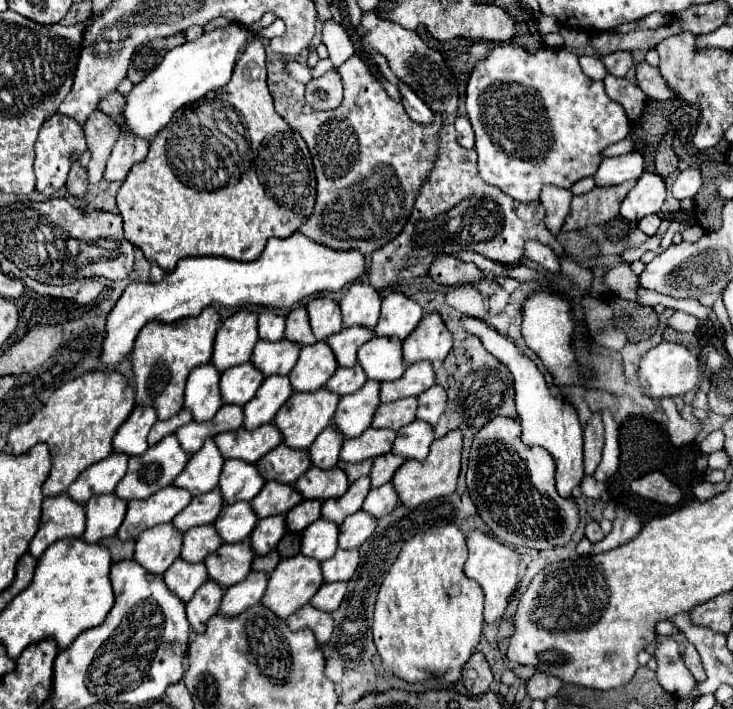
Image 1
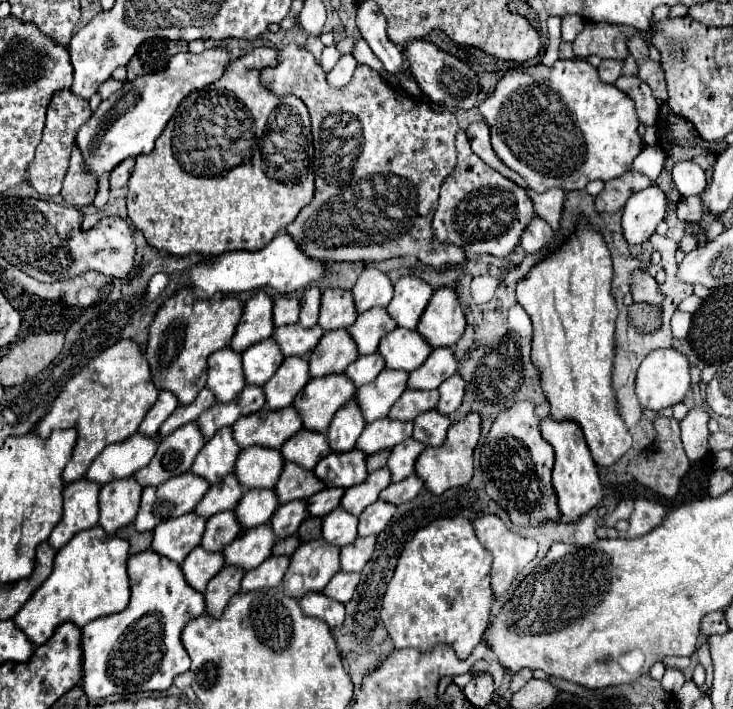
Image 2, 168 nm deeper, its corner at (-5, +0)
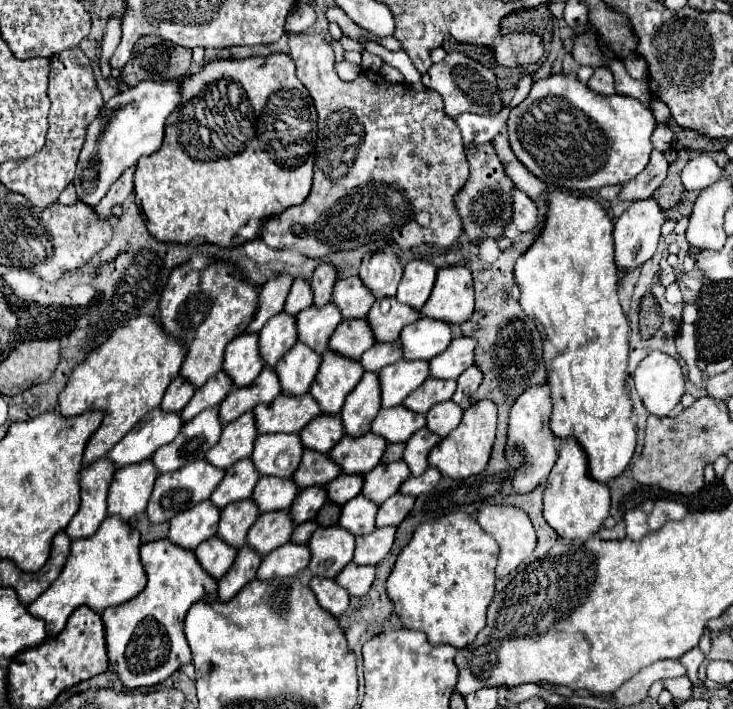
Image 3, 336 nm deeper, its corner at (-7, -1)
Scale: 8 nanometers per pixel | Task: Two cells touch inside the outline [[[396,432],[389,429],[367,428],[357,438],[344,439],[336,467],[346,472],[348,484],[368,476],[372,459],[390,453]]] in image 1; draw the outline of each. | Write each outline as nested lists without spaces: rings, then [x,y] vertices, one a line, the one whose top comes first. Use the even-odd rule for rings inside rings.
[[[367,428],[357,438],[344,439],[339,454],[340,460],[356,464],[388,454],[395,437],[396,432],[393,430]]]
[[[372,459],[364,460],[364,462],[356,464],[340,460],[340,462],[336,464],[336,467],[341,468],[341,470],[346,472],[348,484],[351,485],[353,482],[357,481],[357,479],[368,476],[372,468]]]

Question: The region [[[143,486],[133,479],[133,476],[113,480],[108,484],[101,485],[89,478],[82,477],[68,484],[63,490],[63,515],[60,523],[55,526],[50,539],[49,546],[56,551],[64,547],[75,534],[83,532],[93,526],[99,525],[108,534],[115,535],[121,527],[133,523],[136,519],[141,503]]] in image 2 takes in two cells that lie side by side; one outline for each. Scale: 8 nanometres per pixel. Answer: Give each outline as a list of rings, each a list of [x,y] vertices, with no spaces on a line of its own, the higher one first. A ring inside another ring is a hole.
[[[133,476],[101,485],[98,525],[115,535],[121,527],[133,523],[141,503],[143,486]]]
[[[86,477],[79,478],[65,487],[62,519],[47,540],[49,546],[58,551],[78,532],[98,525],[100,489],[101,484]]]

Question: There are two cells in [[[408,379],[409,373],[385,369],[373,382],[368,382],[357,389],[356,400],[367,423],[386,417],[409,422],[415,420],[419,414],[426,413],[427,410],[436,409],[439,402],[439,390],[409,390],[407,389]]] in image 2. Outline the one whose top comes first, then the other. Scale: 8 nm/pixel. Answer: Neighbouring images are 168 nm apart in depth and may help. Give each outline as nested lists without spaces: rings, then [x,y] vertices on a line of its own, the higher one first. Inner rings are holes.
[[[385,369],[373,382],[357,389],[356,400],[367,423],[388,416],[392,405],[407,390],[408,379],[409,373]]]
[[[405,390],[397,402],[392,405],[388,418],[409,422],[427,410],[436,409],[439,402],[439,390]]]

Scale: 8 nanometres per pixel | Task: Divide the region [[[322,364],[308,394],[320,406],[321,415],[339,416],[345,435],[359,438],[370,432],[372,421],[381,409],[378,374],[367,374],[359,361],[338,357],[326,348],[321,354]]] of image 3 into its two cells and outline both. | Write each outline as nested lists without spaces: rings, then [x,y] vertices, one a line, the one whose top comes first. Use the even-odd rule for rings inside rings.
[[[326,348],[322,364],[308,394],[320,406],[321,415],[339,416],[347,395],[365,375],[359,361],[338,357]]]
[[[378,374],[362,376],[340,410],[339,417],[345,435],[359,438],[370,432],[372,421],[381,409],[380,382]]]

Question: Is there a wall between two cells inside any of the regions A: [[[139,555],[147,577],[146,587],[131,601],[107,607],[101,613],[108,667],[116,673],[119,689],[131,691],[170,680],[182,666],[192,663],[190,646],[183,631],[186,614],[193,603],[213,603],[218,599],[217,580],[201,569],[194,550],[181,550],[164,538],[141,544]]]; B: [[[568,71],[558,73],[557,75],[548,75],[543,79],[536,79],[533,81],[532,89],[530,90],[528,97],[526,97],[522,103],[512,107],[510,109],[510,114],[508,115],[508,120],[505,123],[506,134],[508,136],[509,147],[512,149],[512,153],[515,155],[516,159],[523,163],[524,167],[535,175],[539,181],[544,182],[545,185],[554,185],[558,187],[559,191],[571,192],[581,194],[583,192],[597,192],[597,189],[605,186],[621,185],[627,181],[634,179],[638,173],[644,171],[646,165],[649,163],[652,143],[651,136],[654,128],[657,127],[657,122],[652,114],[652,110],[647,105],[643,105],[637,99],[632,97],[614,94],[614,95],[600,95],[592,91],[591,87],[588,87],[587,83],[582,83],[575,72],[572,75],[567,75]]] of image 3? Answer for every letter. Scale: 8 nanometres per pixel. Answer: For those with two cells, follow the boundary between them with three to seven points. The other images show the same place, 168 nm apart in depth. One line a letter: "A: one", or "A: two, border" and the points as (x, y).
A: one
B: one

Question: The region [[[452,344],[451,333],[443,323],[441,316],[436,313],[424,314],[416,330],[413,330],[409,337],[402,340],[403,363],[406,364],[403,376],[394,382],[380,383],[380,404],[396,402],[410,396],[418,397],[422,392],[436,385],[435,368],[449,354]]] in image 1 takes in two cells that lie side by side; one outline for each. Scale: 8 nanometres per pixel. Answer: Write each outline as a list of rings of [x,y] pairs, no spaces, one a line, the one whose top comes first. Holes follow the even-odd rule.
[[[436,313],[424,314],[416,330],[402,340],[403,363],[430,362],[437,366],[451,351],[453,339],[449,329]]]
[[[426,361],[406,365],[401,378],[394,382],[380,383],[380,404],[396,402],[410,396],[418,397],[422,392],[436,385],[435,368],[436,366]]]

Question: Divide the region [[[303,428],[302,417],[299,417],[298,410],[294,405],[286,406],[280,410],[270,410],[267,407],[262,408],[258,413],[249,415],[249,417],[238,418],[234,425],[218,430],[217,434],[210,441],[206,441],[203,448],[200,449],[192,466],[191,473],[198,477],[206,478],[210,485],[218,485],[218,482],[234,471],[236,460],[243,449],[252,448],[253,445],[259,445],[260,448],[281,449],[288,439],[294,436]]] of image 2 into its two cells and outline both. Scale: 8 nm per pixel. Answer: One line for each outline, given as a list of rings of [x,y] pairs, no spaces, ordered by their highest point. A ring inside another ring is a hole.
[[[294,405],[275,411],[264,407],[249,417],[238,418],[231,427],[235,442],[242,449],[259,445],[260,448],[279,450],[301,428],[302,417]]]
[[[231,426],[222,428],[200,449],[190,471],[202,479],[206,478],[210,485],[218,485],[222,478],[234,471],[241,450]]]

